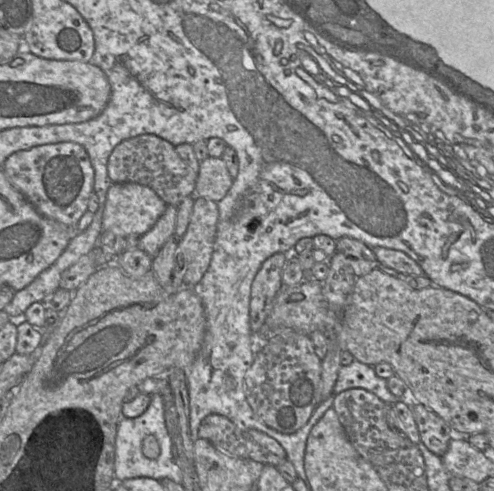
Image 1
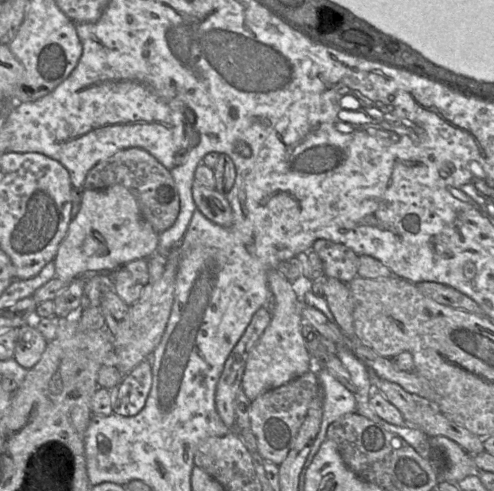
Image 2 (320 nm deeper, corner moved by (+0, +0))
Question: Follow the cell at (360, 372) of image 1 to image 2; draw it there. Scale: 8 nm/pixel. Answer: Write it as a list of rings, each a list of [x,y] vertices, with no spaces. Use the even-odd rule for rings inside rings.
[[[314,365],[319,386],[323,393],[323,415],[319,432],[312,445],[302,471],[307,471],[317,454],[321,444],[327,438],[330,424],[345,414],[356,412],[356,398],[354,393],[341,384],[326,368]]]

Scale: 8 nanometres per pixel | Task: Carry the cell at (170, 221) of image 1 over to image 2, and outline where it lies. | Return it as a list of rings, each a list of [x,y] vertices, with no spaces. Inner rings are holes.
[[[141,258],[121,266],[114,275],[112,288],[128,306],[141,296],[149,283],[148,258]]]

